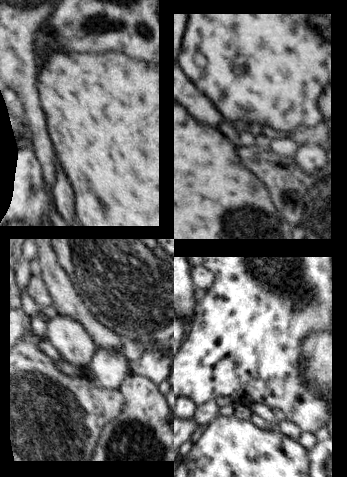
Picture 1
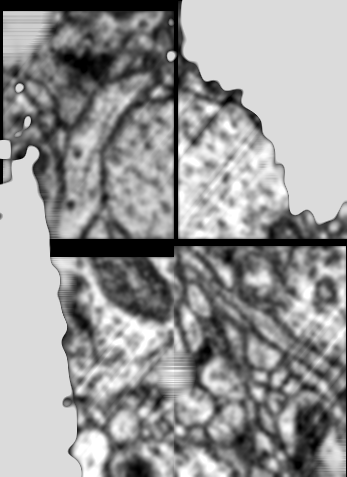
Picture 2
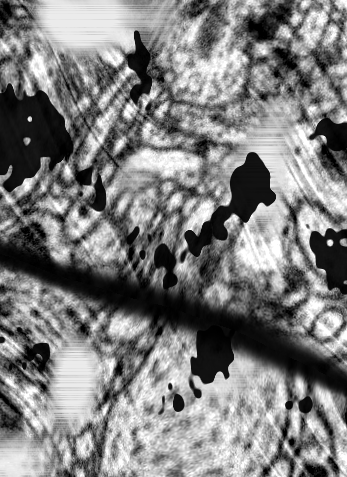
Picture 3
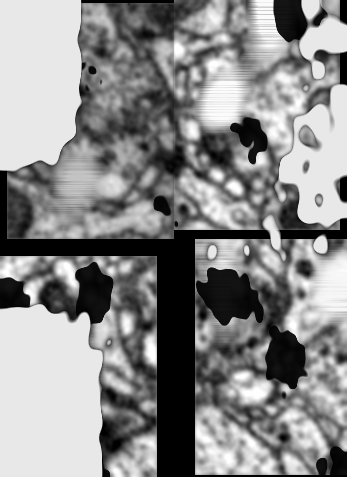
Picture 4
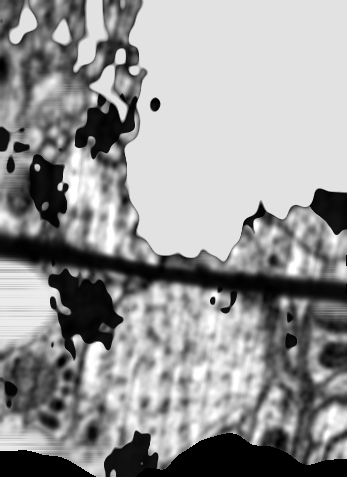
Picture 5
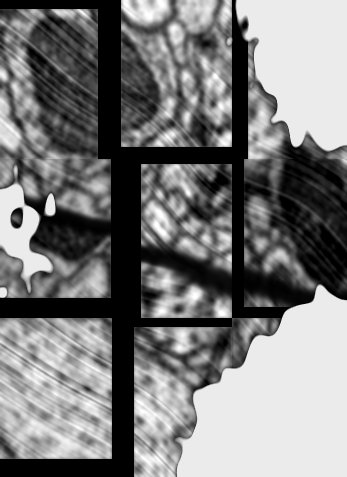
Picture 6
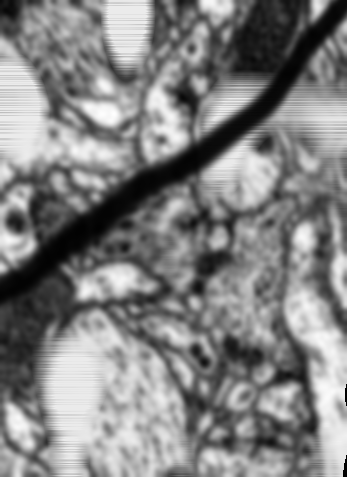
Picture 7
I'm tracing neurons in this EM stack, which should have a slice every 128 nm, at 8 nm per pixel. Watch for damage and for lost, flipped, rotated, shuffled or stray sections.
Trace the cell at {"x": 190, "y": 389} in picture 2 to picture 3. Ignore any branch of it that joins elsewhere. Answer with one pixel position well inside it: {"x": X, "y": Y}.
{"x": 143, "y": 208}

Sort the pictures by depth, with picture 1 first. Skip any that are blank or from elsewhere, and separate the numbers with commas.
1, 6, 5, 2, 3, 4, 7

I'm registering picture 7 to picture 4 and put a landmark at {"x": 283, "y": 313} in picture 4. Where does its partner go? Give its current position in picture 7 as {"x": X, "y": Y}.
{"x": 211, "y": 214}

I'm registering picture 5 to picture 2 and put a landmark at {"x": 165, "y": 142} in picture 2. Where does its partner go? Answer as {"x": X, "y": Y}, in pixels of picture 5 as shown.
{"x": 196, "y": 317}

